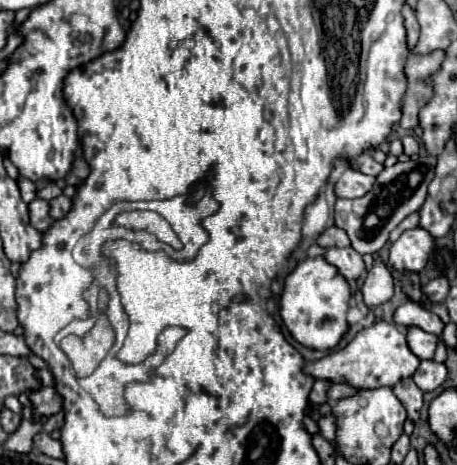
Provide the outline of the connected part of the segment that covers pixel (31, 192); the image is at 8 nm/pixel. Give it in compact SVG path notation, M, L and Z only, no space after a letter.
M19 177L17 179L17 185L19 185L19 191L21 191L21 199L25 201L25 203L31 203L37 195L35 195L35 183L33 181L29 181L29 179L23 179L23 177Z

